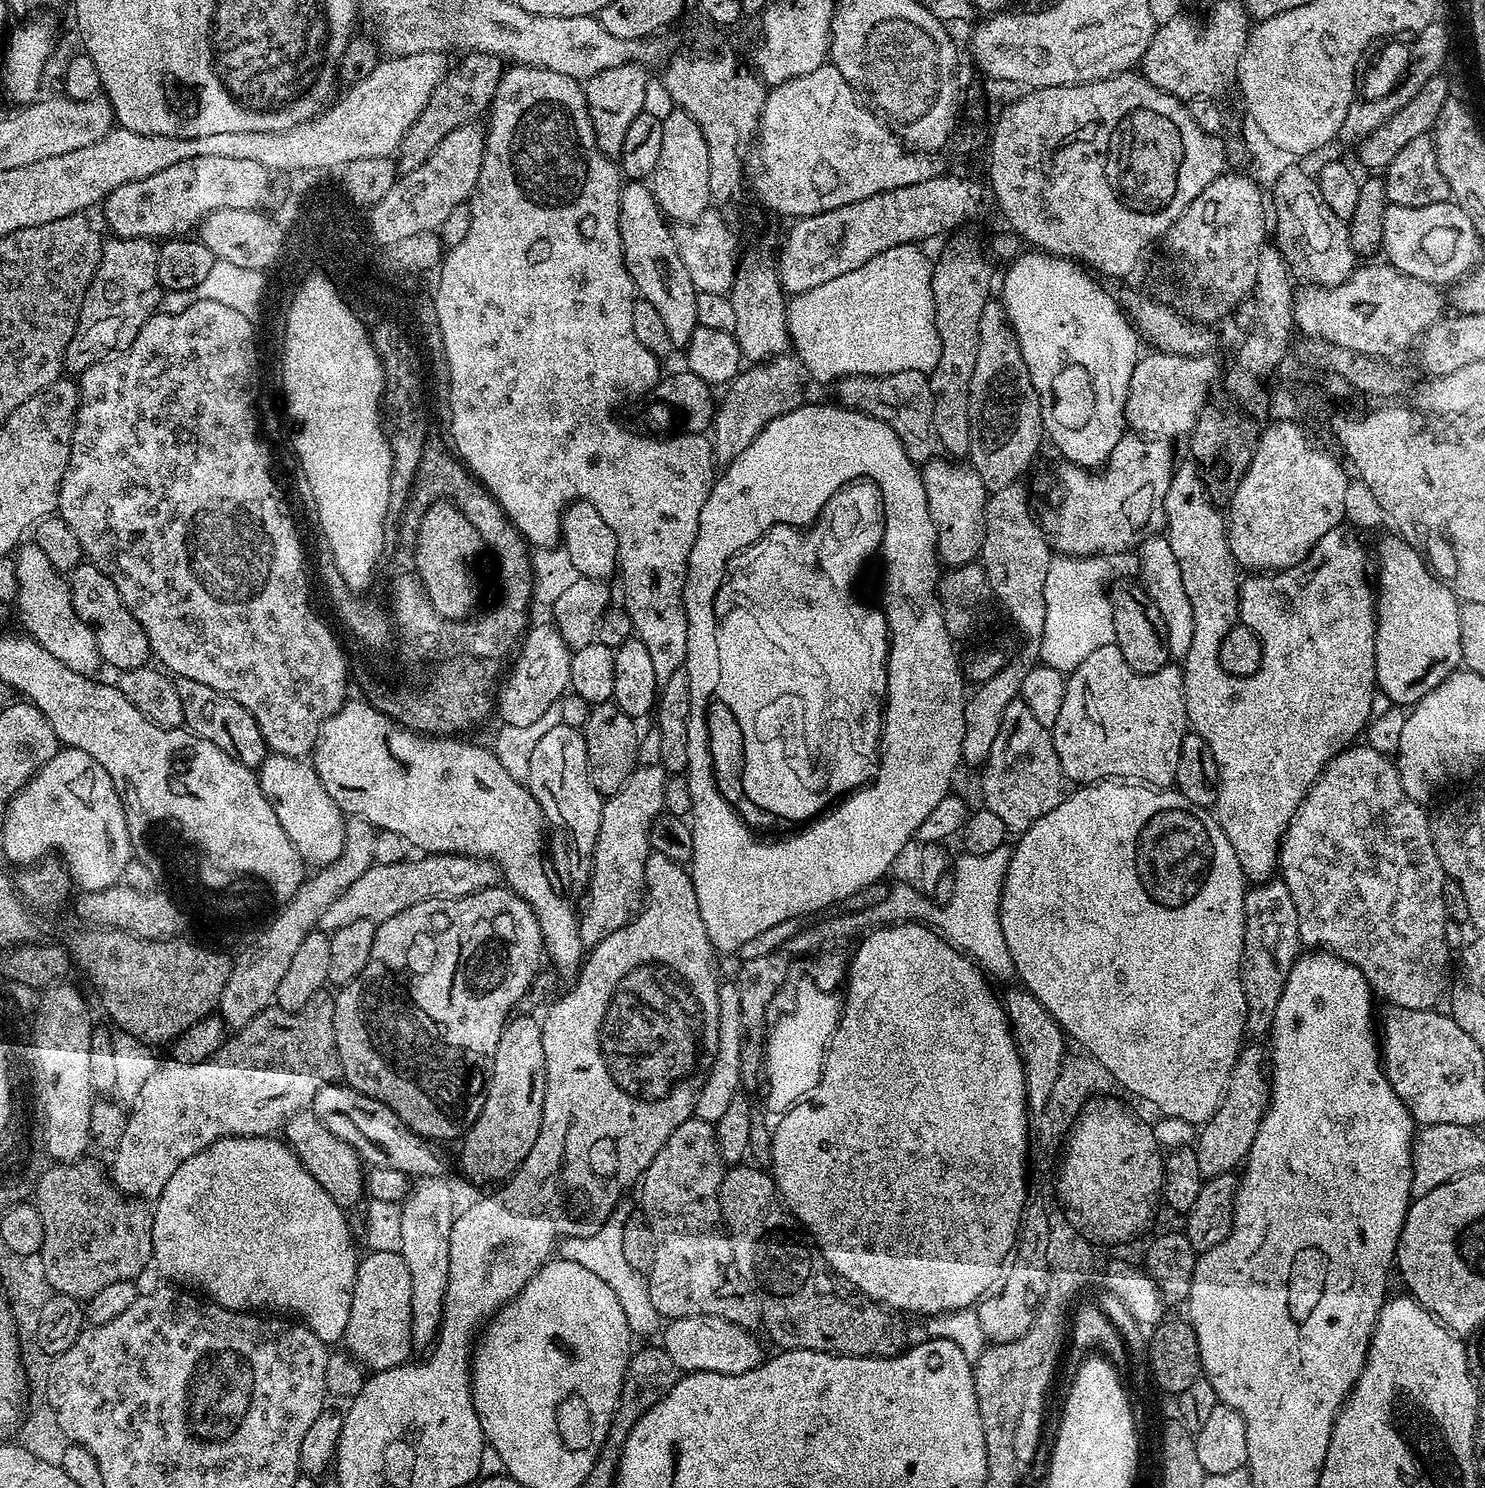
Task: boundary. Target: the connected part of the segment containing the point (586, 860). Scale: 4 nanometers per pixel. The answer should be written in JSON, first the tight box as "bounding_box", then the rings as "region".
{"bounding_box":[526,723,604,886],"region":[[[560,723],[538,738],[538,746],[534,746],[534,754],[530,758],[526,787],[540,804],[543,819],[548,822],[557,820],[564,827],[564,836],[568,839],[569,878],[580,886],[587,885],[592,877],[592,855],[598,842],[604,800],[590,782],[586,742],[581,729]]]}

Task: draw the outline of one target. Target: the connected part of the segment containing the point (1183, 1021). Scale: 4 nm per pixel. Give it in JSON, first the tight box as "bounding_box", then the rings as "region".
{"bounding_box":[1000,778,1246,1126],"region":[[[1109,778],[1107,780],[1097,780],[1085,783],[1083,786],[1073,791],[1064,799],[1062,806],[1054,806],[1050,814],[1038,818],[1025,830],[1019,833],[1016,848],[1011,849],[1012,857],[1008,863],[1008,869],[1004,875],[1004,889],[1000,899],[1000,921],[1002,922],[1002,938],[1006,938],[1006,950],[1010,950],[1010,958],[1014,958],[1014,966],[1019,983],[1027,988],[1042,1006],[1052,1015],[1060,1027],[1064,1029],[1069,1037],[1072,1036],[1081,1044],[1083,1051],[1089,1056],[1093,1056],[1098,1063],[1106,1066],[1109,1077],[1113,1081],[1117,1080],[1128,1092],[1133,1092],[1136,1096],[1141,1096],[1144,1100],[1149,1100],[1154,1107],[1160,1108],[1161,1117],[1172,1117],[1185,1119],[1186,1122],[1195,1126],[1203,1126],[1212,1115],[1218,1110],[1218,1106],[1224,1097],[1224,1091],[1228,1089],[1228,1079],[1234,1070],[1234,1062],[1240,1057],[1240,1050],[1246,1043],[1246,994],[1242,990],[1242,978],[1240,977],[1240,963],[1244,953],[1244,894],[1246,891],[1246,877],[1242,866],[1238,866],[1238,854],[1234,854],[1234,846],[1230,846],[1230,838],[1221,830],[1220,824],[1215,815],[1209,809],[1198,806],[1190,802],[1181,792],[1175,790],[1161,790],[1151,787],[1143,782],[1125,782],[1120,778]]]}

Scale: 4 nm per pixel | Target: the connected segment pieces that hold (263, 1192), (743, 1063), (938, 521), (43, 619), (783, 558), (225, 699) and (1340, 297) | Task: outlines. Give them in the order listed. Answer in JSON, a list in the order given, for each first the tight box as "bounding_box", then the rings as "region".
[{"bounding_box":[152,1136,358,1346],"region":[[[227,1136],[221,1140],[215,1140],[206,1150],[194,1154],[194,1158],[186,1158],[178,1170],[174,1170],[174,1175],[170,1177],[170,1182],[162,1190],[162,1194],[154,1201],[154,1211],[152,1214],[152,1259],[155,1267],[160,1267],[160,1272],[165,1276],[165,1281],[176,1286],[183,1286],[201,1297],[207,1298],[213,1304],[220,1304],[223,1308],[230,1309],[231,1312],[252,1312],[253,1310],[268,1310],[264,1308],[281,1308],[281,1313],[291,1314],[299,1323],[305,1324],[324,1344],[336,1346],[344,1339],[346,1322],[350,1322],[350,1302],[352,1301],[352,1291],[356,1281],[356,1266],[358,1255],[354,1245],[354,1237],[349,1228],[349,1217],[345,1209],[339,1208],[314,1182],[314,1174],[302,1166],[302,1162],[296,1155],[288,1149],[283,1139],[271,1136]]]},{"bounding_box":[734,951,788,1094],"region":[[[779,951],[755,958],[739,965],[740,973],[734,976],[738,986],[738,1010],[742,1016],[740,1023],[740,1087],[745,1093],[752,1094],[756,1087],[762,1084],[762,1065],[764,1063],[764,1045],[766,1043],[766,1024],[768,1003],[776,996],[776,991],[784,984],[788,976],[787,955]]]},{"bounding_box":[920,458,990,568],"region":[[[933,458],[923,465],[920,477],[926,486],[926,502],[930,506],[930,518],[934,522],[938,541],[938,560],[948,568],[971,564],[979,557],[984,541],[984,515],[990,495],[988,487],[978,478],[978,474],[967,463],[952,458]]]},{"bounding_box":[14,542,102,677],"region":[[[24,542],[15,549],[14,559],[16,561],[16,577],[18,578],[18,594],[14,601],[14,607],[20,611],[20,624],[25,633],[36,640],[62,666],[70,666],[83,676],[95,677],[96,671],[102,668],[98,642],[94,642],[94,634],[72,605],[70,590],[68,589],[68,580],[65,573],[57,570],[42,554],[42,550],[35,542]]]},{"bounding_box":[714,480,888,821],"region":[[[866,480],[862,486],[844,491],[837,502],[827,507],[819,528],[807,532],[793,528],[791,524],[775,524],[750,546],[732,555],[724,572],[724,581],[714,602],[718,630],[718,698],[730,706],[734,718],[738,718],[738,726],[742,726],[744,765],[748,767],[748,776],[745,777],[748,780],[746,795],[777,821],[811,821],[819,817],[837,798],[867,785],[875,777],[880,759],[884,702],[888,694],[888,635],[884,632],[884,620],[880,620],[876,612],[871,612],[860,596],[856,597],[856,590],[858,591],[860,560],[864,560],[864,556],[876,548],[876,540],[880,540],[880,508],[876,505],[876,492]]]},{"bounding_box":[176,675,270,770],"region":[[[181,675],[176,680],[178,698],[182,698],[182,712],[187,731],[195,736],[206,738],[206,742],[214,742],[218,750],[226,750],[230,758],[242,762],[242,766],[256,770],[269,756],[270,749],[264,740],[262,730],[258,730],[258,722],[254,722],[254,714],[246,710],[234,698],[214,690],[210,686],[202,686],[202,682],[194,682]]]},{"bounding_box":[1292,262,1446,358],"region":[[[1381,262],[1381,264],[1372,264],[1369,268],[1364,268],[1364,266],[1357,267],[1356,271],[1353,272],[1352,277],[1346,282],[1342,282],[1336,288],[1321,288],[1319,284],[1305,283],[1303,286],[1297,287],[1295,289],[1292,298],[1292,323],[1297,329],[1300,328],[1305,333],[1305,337],[1311,338],[1313,340],[1325,340],[1327,344],[1333,344],[1334,346],[1342,346],[1346,350],[1351,352],[1357,352],[1363,356],[1375,356],[1377,358],[1400,358],[1404,351],[1415,342],[1416,339],[1419,341],[1421,337],[1427,333],[1428,329],[1436,323],[1437,320],[1441,319],[1445,315],[1444,312],[1444,300],[1446,304],[1446,296],[1444,296],[1439,287],[1430,282],[1422,282],[1422,278],[1410,278],[1410,274],[1406,274],[1402,270],[1393,268],[1391,264],[1387,262]]]}]

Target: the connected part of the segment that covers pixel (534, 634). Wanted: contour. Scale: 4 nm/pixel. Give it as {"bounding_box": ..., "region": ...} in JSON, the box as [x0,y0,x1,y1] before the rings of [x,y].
{"bounding_box":[498,623,573,726],"region":[[[551,623],[535,624],[527,629],[519,645],[516,665],[515,660],[511,665],[512,673],[510,668],[498,688],[498,716],[500,712],[501,721],[510,726],[530,726],[530,722],[538,722],[538,718],[542,718],[550,706],[557,704],[570,688],[573,649],[568,647],[560,631]]]}

